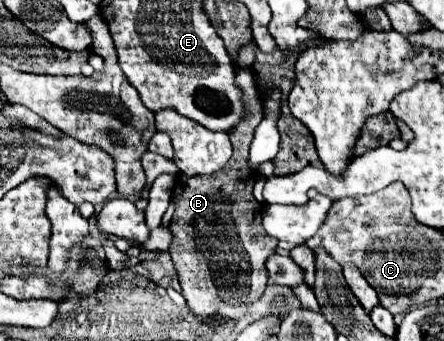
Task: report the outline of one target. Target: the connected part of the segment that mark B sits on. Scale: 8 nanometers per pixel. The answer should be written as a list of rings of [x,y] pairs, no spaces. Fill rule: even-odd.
[[[239,68],[235,76],[235,84],[243,88],[243,96],[247,96],[249,114],[243,116],[243,124],[235,124],[231,128],[229,140],[233,144],[233,156],[223,168],[223,172],[215,172],[209,176],[179,176],[171,202],[175,204],[171,232],[173,240],[169,246],[169,254],[173,256],[177,276],[183,288],[183,296],[189,308],[209,320],[215,310],[233,310],[233,306],[251,306],[261,298],[267,284],[265,260],[275,252],[275,238],[267,236],[261,226],[261,210],[251,196],[255,184],[255,172],[247,168],[247,152],[251,144],[251,136],[263,120],[263,108],[257,96],[253,72],[249,68]],[[237,176],[237,178],[235,178]],[[235,202],[251,202],[251,248],[235,248],[241,238],[247,238],[247,232],[241,234],[235,226],[233,204]]]

